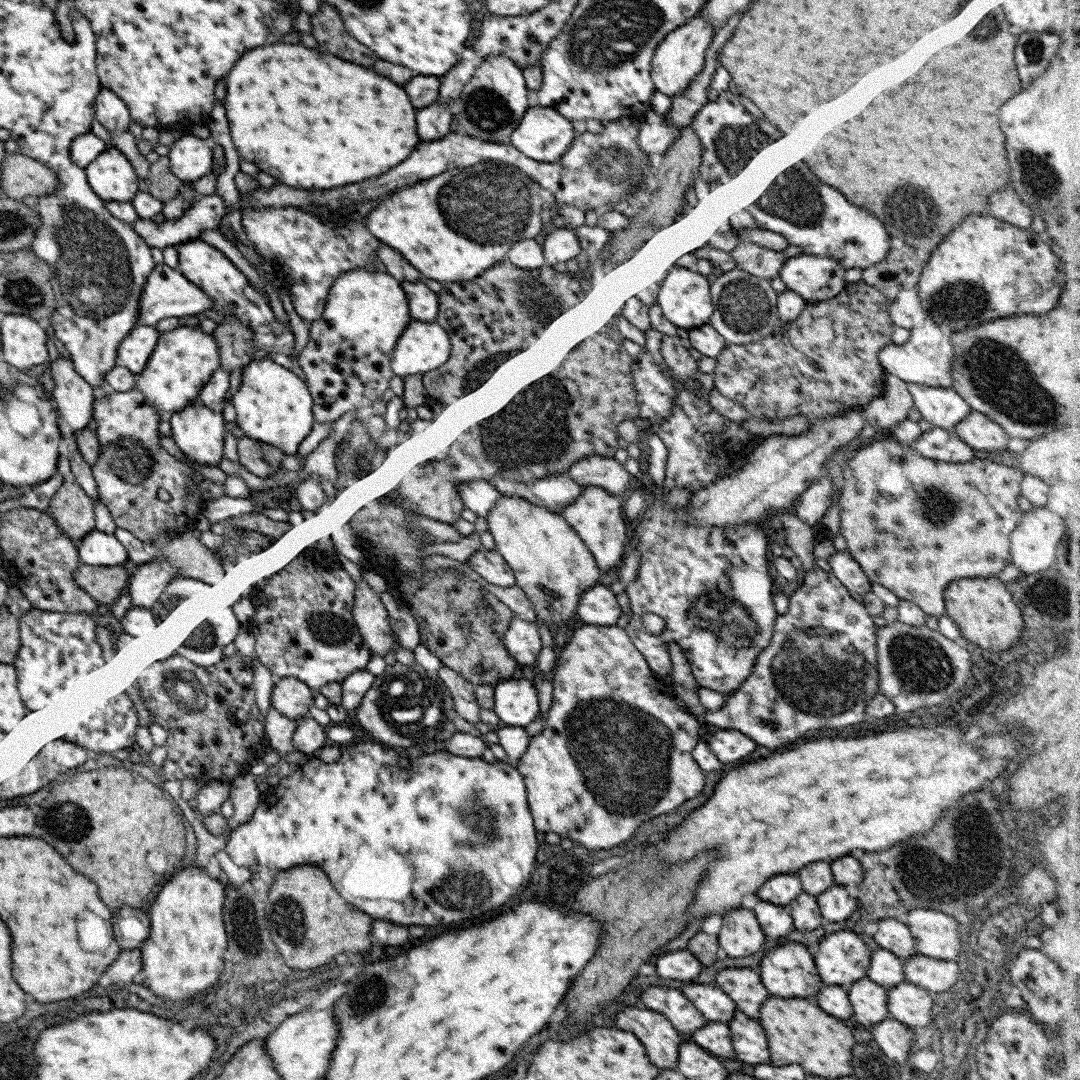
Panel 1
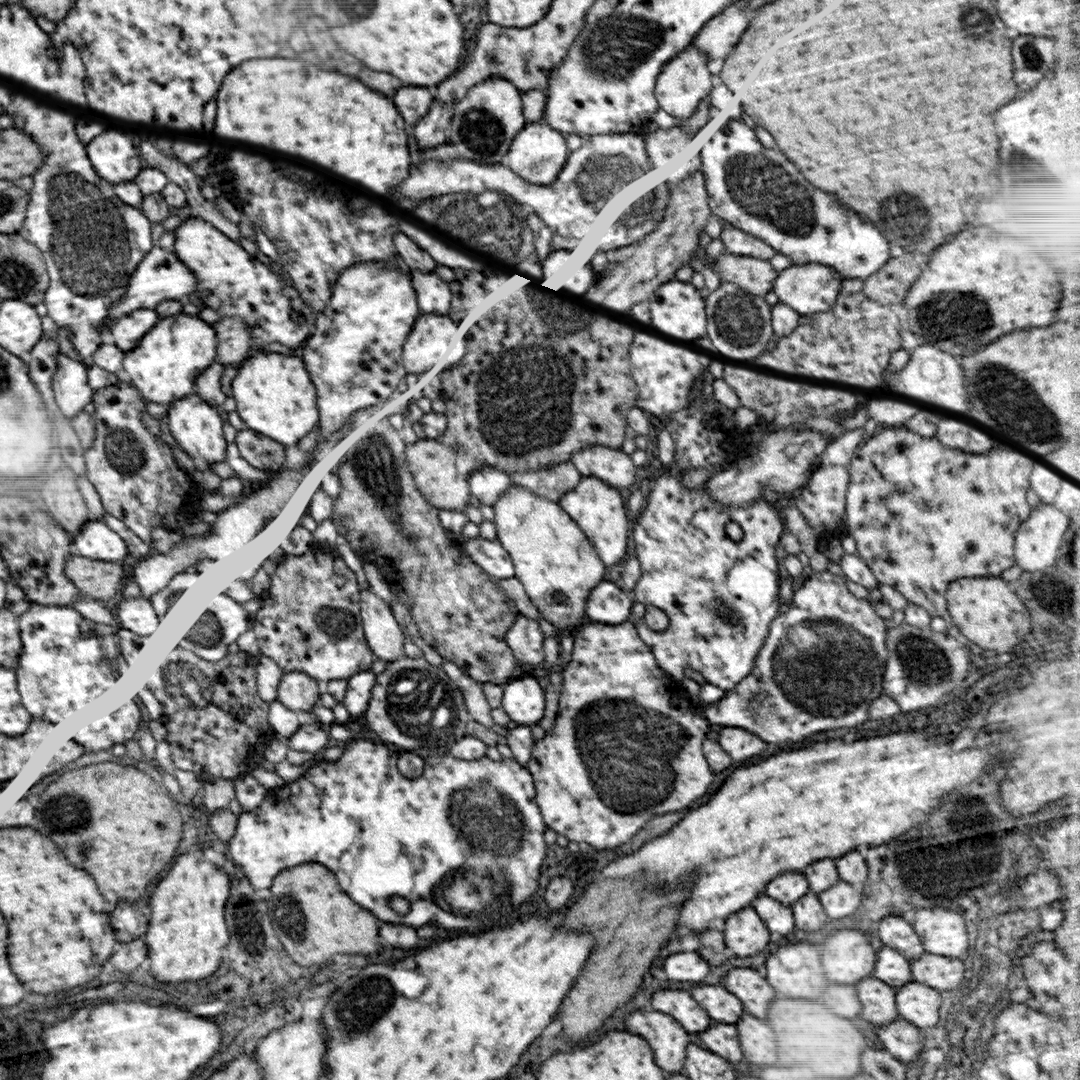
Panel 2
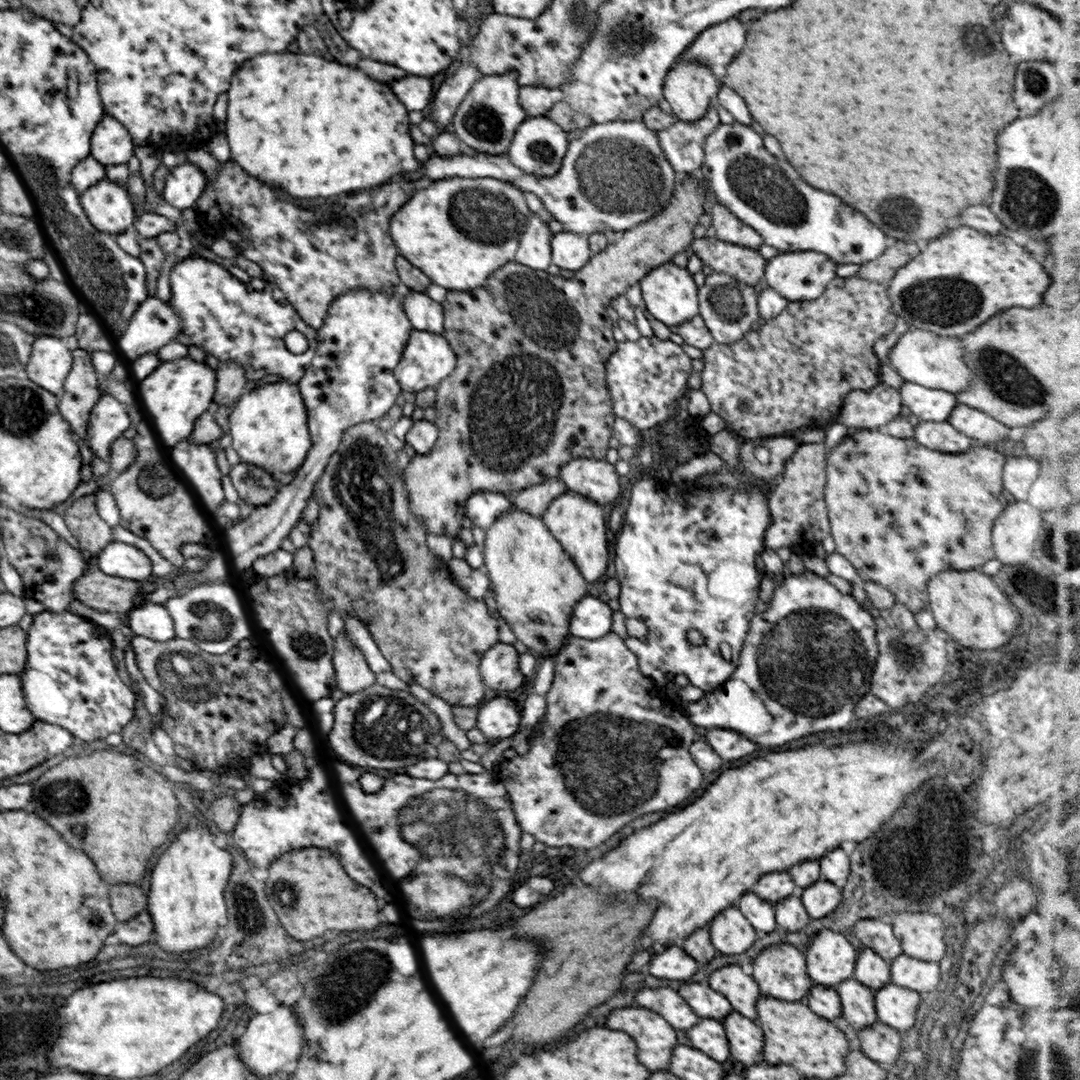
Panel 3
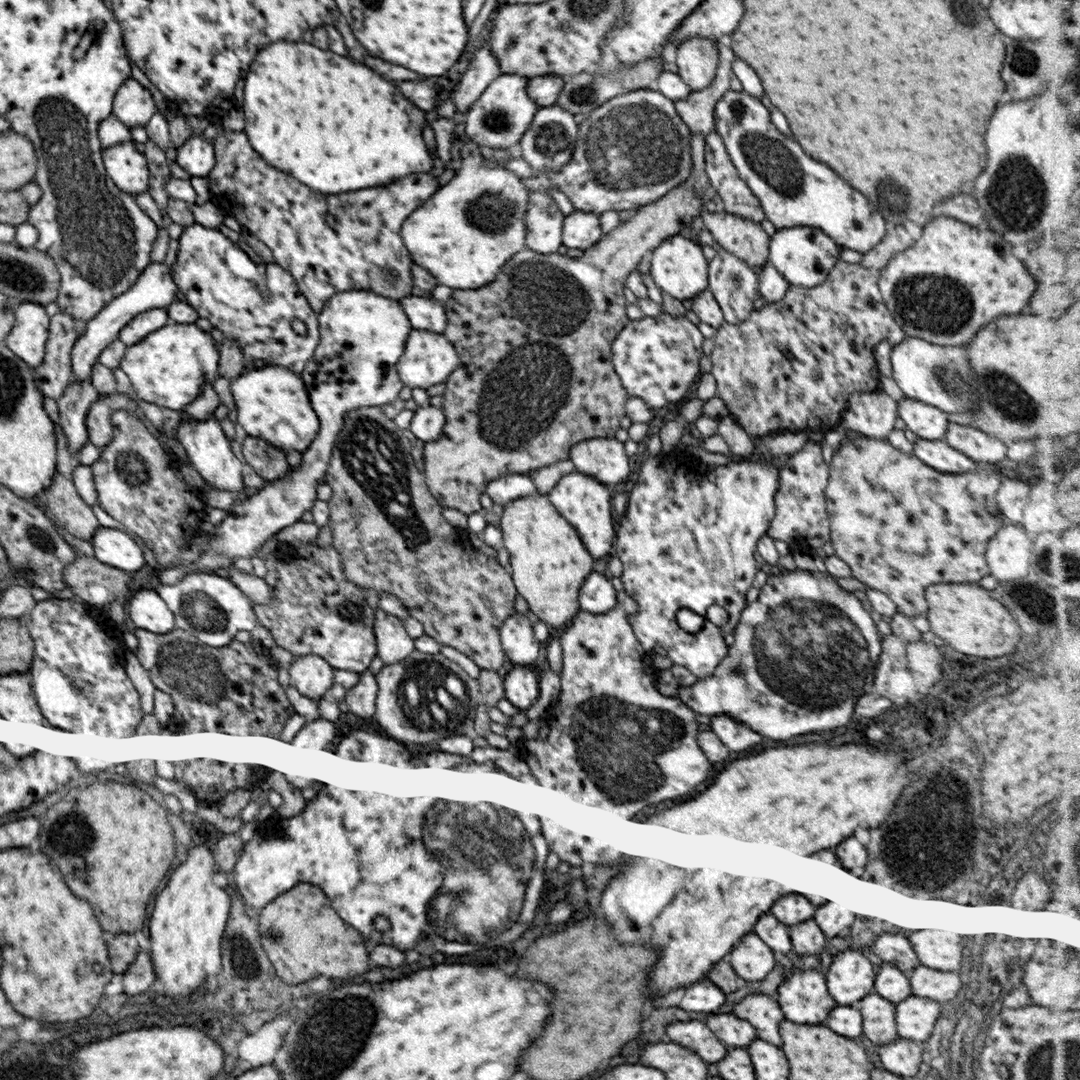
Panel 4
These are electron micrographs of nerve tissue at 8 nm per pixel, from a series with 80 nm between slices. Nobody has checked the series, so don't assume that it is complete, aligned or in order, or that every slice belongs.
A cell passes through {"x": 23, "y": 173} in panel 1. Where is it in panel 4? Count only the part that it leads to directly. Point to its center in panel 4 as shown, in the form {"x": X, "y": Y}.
{"x": 9, "y": 162}

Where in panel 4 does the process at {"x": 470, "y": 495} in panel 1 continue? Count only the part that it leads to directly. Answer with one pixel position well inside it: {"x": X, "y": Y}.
{"x": 505, "y": 490}

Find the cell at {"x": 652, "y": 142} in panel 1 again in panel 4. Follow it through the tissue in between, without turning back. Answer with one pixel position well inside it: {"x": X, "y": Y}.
{"x": 698, "y": 112}

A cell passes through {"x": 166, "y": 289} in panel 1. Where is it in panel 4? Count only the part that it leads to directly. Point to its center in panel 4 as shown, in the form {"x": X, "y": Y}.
{"x": 155, "y": 288}

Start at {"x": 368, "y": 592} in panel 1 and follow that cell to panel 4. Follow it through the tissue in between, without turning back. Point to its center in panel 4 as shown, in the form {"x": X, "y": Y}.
{"x": 393, "y": 642}

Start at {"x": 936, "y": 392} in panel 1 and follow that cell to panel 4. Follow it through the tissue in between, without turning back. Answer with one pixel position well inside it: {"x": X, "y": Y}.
{"x": 927, "y": 422}

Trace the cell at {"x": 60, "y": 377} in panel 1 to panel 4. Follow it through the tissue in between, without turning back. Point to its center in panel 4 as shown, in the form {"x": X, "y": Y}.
{"x": 73, "y": 405}

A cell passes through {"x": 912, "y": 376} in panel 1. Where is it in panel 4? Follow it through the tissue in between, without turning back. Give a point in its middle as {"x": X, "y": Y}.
{"x": 939, "y": 376}

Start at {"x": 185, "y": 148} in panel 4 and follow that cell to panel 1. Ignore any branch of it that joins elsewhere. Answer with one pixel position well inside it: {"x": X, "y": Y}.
{"x": 191, "y": 159}

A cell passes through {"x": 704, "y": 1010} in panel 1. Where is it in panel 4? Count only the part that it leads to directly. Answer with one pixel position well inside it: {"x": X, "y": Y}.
{"x": 737, "y": 1034}

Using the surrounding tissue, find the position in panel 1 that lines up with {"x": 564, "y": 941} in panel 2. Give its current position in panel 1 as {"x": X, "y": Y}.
{"x": 559, "y": 941}

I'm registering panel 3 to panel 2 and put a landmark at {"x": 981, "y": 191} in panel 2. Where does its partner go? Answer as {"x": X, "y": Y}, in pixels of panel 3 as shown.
{"x": 977, "y": 196}

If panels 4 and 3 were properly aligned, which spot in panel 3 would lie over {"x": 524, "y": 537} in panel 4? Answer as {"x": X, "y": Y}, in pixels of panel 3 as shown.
{"x": 511, "y": 566}

